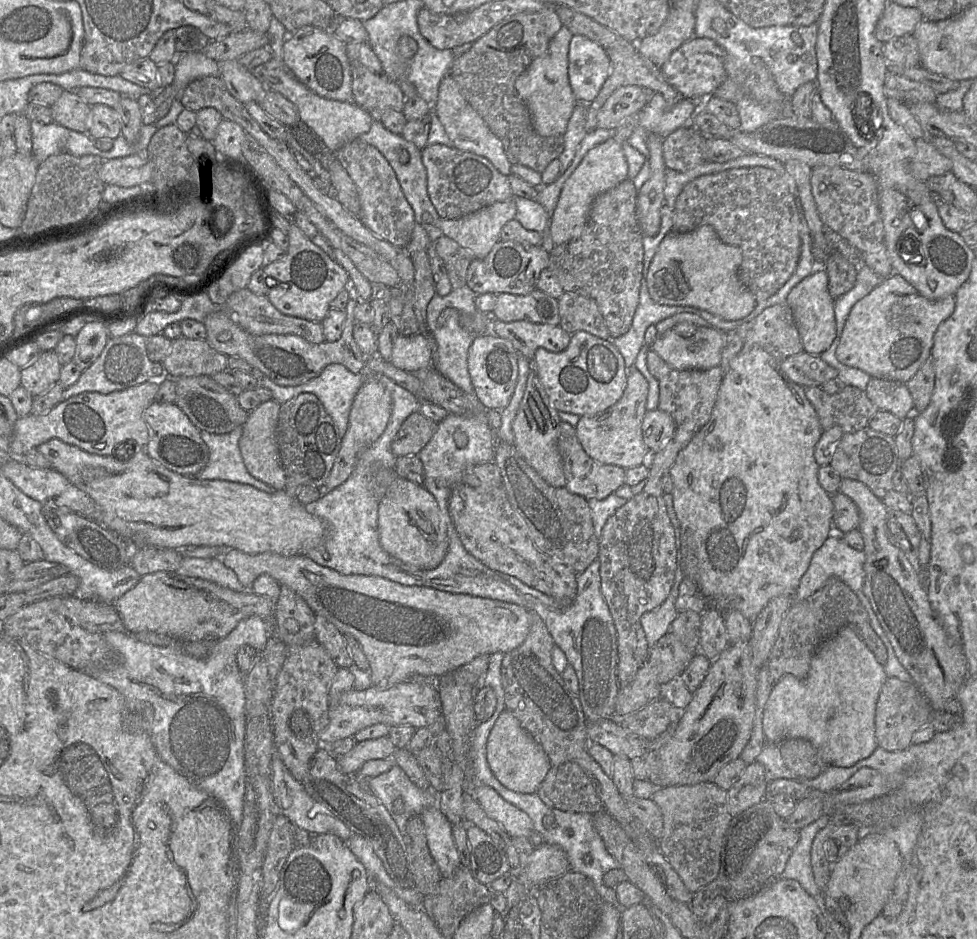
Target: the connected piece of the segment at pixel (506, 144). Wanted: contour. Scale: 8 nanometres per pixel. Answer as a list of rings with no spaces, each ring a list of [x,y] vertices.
[[[553,7],[537,12],[522,12],[507,17],[495,25],[487,34],[472,43],[472,47],[456,57],[451,67],[451,75],[459,84],[466,101],[482,117],[492,133],[502,142],[504,152],[511,165],[523,165],[540,174],[554,159],[558,159],[564,149],[564,135],[540,136],[534,129],[530,110],[518,94],[515,83],[518,77],[539,56],[544,54],[551,40],[563,24]]]

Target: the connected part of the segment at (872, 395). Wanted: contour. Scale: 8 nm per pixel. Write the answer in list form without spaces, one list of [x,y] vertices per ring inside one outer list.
[[[871,378],[865,393],[879,410],[891,412],[900,419],[915,413],[913,399],[905,383]]]

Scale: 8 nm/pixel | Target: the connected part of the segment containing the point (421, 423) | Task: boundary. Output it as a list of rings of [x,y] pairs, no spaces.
[[[420,411],[414,412],[401,425],[391,444],[391,451],[398,457],[418,456],[437,430],[437,422],[425,417]]]

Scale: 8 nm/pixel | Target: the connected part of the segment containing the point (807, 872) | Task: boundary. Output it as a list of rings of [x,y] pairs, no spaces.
[[[822,815],[799,830],[799,841],[781,874],[781,879],[796,880],[814,898],[820,898],[823,891],[820,890],[814,880],[811,866],[811,849],[816,834],[828,824],[830,818],[828,815]]]

